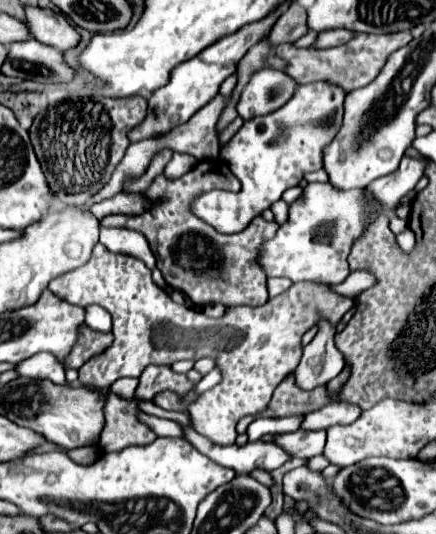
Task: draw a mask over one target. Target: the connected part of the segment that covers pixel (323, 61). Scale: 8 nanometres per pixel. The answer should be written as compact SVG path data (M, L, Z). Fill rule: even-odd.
M396 32L396 34L358 34L348 44L336 46L336 48L298 48L294 44L282 44L276 46L276 56L288 60L288 68L284 70L288 76L298 80L298 84L310 84L310 82L332 82L342 86L346 92L352 92L356 88L364 88L378 76L382 70L382 64L386 62L386 56L390 52L406 46L412 40L410 32Z

